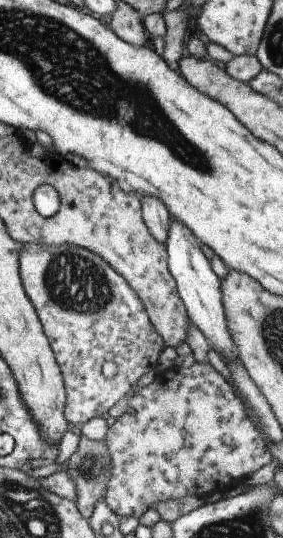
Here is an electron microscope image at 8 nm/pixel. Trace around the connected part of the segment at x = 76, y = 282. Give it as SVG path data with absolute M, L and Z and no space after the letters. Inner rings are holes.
M27 243L18 247L21 286L36 310L61 370L65 420L79 426L107 412L131 392L131 386L143 374L157 373L157 358L165 342L151 326L135 291L100 256L73 245ZM107 361L113 362L117 369L111 380L101 372Z

